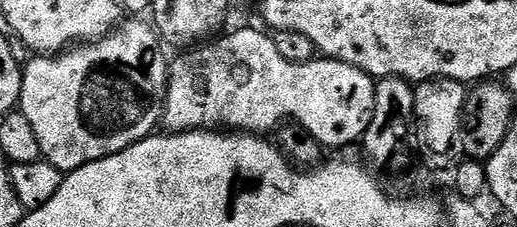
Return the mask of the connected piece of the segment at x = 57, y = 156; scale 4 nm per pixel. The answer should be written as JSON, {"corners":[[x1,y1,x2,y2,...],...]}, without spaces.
{"corners":[[126,19,118,24,108,36,104,36,102,40,85,42,80,46,70,47,60,54,37,54,24,65,25,77,23,78,23,94,21,95,19,110,27,118,27,122,31,122,31,126,35,129,35,135,39,137,42,157,50,160,60,172,68,174,76,170,76,168,82,168,96,160,119,154,123,150,127,150,127,146,131,146,140,140,146,140,148,136,154,135,156,128,153,127,158,127,161,124,161,114,165,111,165,95,169,89,170,61,167,56,165,60,164,54,157,49,159,36,155,31,154,25,149,22,144,24,141,20,144,19]]}

